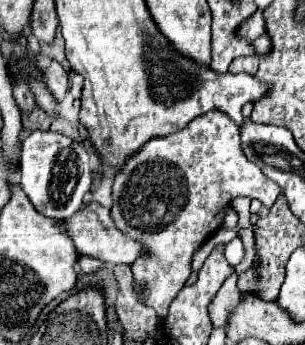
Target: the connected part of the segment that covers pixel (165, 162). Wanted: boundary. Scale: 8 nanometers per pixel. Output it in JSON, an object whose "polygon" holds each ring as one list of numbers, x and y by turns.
{"polygon":[[206,113,180,133,148,141,148,145,144,145,144,149,140,149,140,153,136,153,136,157,132,157,132,161,128,161,128,165,116,175,112,195,112,219,116,227,126,235,136,235,148,249,148,257,142,257,132,265,134,289,140,301,152,307,164,321,172,299,178,295,192,273,190,263,194,251,220,229,226,213,224,209,230,205,230,201,234,197,250,197,262,201,262,205,270,209,280,195,280,187,274,181,268,181,268,177,264,177,264,173,260,173,260,169,244,157,240,149,238,125,224,117,224,113]]}

